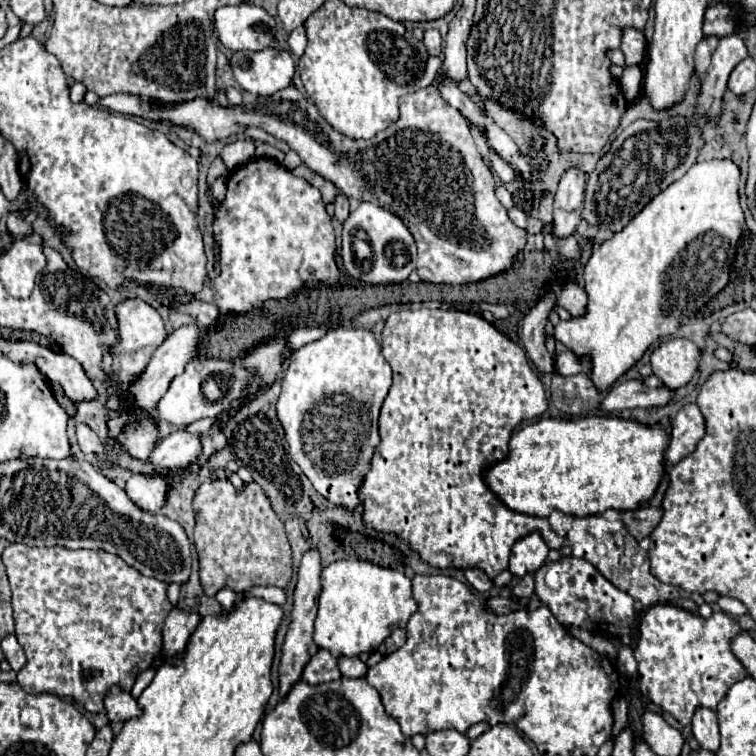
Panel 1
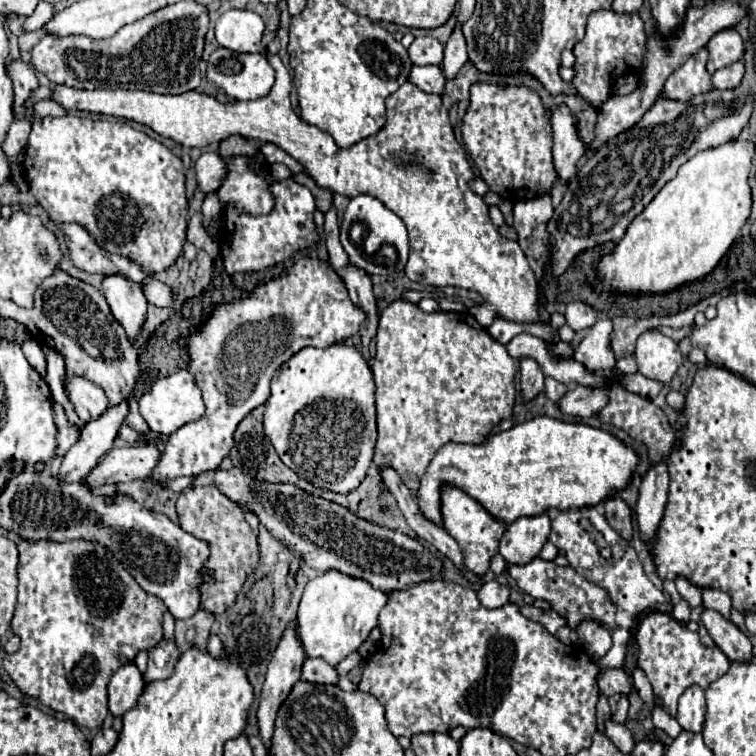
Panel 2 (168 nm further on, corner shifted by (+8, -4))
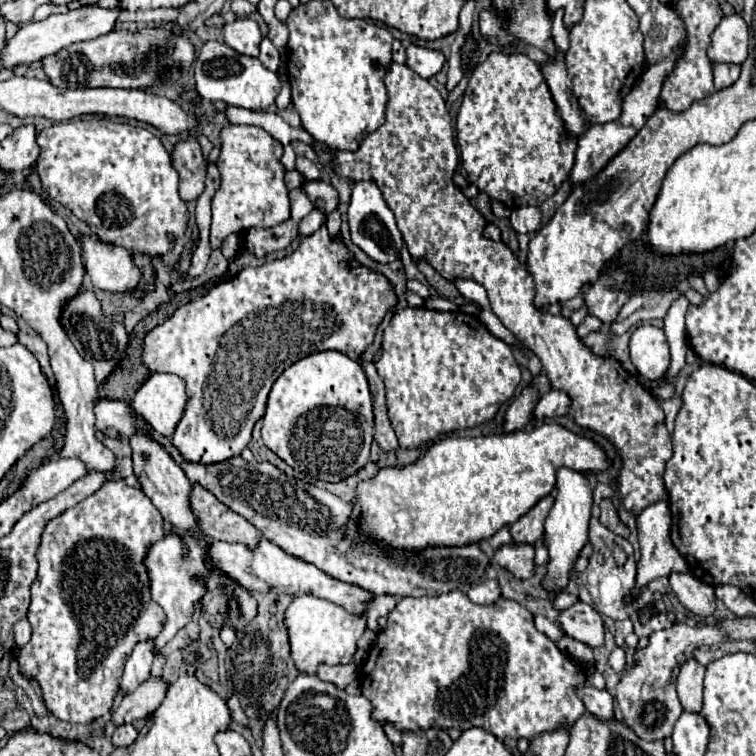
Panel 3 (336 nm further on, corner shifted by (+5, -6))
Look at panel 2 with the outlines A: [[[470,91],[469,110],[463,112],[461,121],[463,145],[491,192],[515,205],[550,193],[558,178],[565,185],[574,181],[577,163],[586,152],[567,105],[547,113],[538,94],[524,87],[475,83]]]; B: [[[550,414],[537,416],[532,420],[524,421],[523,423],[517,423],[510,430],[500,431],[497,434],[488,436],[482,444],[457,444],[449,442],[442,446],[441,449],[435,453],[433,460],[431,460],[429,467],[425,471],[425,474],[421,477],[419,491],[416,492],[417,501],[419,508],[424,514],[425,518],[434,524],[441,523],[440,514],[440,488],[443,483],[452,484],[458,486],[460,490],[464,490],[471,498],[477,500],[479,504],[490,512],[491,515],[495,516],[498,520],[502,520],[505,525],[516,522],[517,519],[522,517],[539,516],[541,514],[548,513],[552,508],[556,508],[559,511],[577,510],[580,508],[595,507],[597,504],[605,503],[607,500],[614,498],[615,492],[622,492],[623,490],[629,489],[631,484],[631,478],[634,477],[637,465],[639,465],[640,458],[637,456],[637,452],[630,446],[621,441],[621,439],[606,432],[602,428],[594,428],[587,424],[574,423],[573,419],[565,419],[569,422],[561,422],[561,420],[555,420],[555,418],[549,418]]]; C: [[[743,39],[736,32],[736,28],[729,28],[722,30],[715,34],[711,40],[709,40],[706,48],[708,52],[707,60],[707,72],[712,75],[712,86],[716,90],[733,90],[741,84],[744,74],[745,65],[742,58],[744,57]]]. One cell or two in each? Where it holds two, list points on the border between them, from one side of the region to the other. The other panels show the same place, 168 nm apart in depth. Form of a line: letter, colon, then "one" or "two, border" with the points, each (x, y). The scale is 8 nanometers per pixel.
A: two, border (550, 113), (551, 156), (557, 178)
B: one
C: two, border (741, 60), (734, 61), (711, 74)

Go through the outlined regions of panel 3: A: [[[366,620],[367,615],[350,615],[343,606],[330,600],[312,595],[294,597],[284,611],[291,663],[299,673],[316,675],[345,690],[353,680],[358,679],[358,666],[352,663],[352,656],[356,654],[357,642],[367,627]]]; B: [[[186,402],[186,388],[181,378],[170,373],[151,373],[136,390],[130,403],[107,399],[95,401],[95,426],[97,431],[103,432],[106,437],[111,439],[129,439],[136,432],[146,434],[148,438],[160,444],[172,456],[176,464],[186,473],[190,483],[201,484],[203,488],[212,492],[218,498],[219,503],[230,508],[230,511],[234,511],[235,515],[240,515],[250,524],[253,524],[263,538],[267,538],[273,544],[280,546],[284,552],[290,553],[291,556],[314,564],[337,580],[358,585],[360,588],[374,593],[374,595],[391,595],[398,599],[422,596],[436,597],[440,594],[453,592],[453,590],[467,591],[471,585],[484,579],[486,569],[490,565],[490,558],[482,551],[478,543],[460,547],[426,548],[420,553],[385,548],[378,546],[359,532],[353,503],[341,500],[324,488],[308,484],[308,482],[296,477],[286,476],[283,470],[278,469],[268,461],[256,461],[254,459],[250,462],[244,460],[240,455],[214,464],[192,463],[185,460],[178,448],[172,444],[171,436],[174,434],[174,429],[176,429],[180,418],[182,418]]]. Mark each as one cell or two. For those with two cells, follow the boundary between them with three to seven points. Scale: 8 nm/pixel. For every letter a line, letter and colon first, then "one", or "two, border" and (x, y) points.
A: two, border (351, 663), (322, 663), (314, 671), (315, 674)
B: two, border (130, 403), (129, 405), (158, 432), (170, 437)

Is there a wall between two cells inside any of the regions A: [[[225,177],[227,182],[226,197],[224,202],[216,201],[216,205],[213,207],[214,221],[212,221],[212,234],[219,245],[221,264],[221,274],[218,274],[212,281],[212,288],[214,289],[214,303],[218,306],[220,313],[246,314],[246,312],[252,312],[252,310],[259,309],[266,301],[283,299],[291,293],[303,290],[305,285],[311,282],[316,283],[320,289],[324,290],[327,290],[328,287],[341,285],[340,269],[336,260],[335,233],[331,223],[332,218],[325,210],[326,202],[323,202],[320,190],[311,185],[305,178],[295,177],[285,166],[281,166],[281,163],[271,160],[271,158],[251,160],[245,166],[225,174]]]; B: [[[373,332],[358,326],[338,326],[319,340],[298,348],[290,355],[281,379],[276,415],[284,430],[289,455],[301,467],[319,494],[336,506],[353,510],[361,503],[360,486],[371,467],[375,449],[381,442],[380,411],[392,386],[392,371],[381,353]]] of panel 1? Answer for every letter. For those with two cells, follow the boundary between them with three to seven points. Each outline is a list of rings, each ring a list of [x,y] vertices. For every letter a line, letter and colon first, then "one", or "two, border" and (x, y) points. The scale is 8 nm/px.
A: one
B: one

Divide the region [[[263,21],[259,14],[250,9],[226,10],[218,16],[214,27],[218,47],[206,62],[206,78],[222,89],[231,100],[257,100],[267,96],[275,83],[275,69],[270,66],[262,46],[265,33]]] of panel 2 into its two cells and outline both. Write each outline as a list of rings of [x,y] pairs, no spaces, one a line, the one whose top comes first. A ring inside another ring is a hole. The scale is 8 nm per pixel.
[[[250,9],[226,10],[218,16],[215,39],[218,47],[239,53],[262,53],[265,23]]]
[[[217,47],[207,63],[206,78],[217,88],[224,91],[231,100],[250,101],[267,96],[273,87],[276,77],[275,69],[267,60],[267,53],[239,53],[227,48]]]

